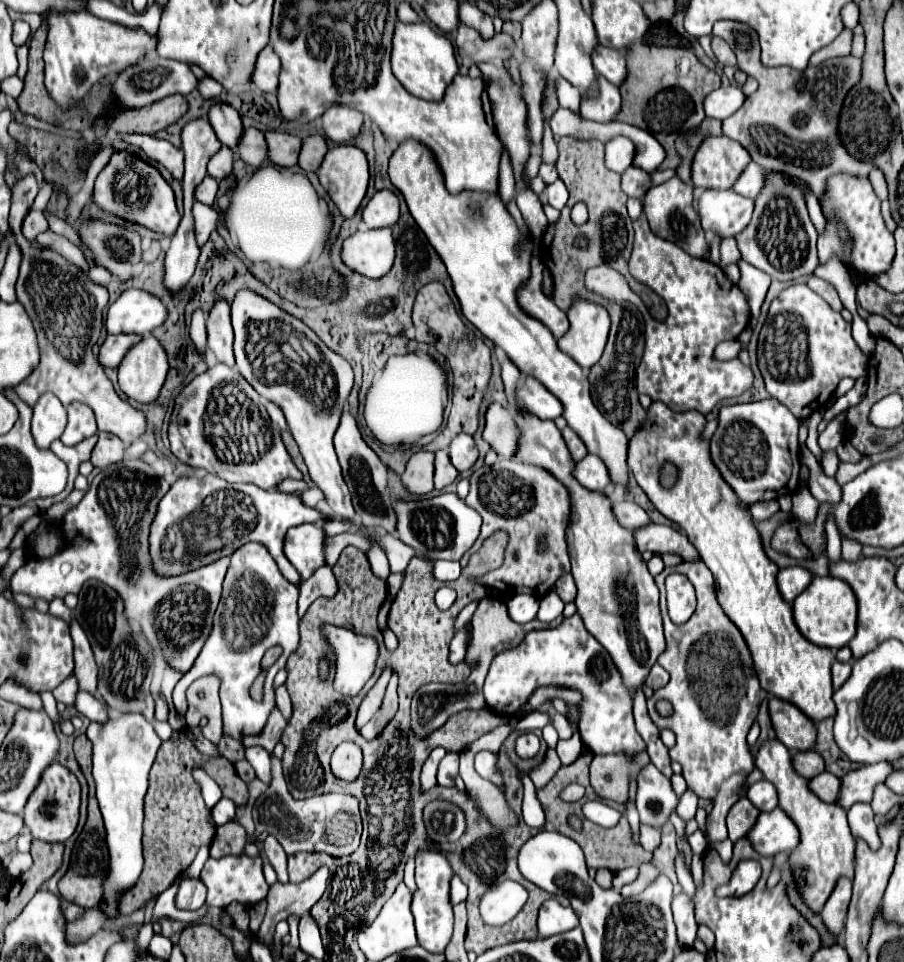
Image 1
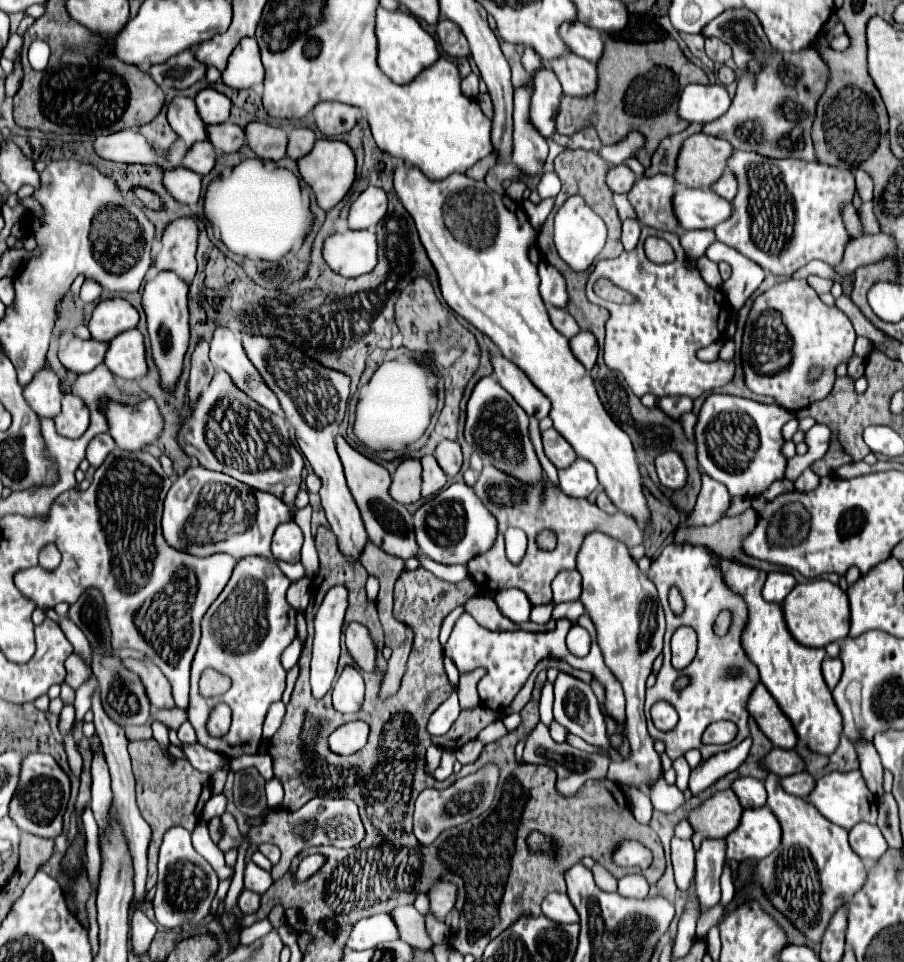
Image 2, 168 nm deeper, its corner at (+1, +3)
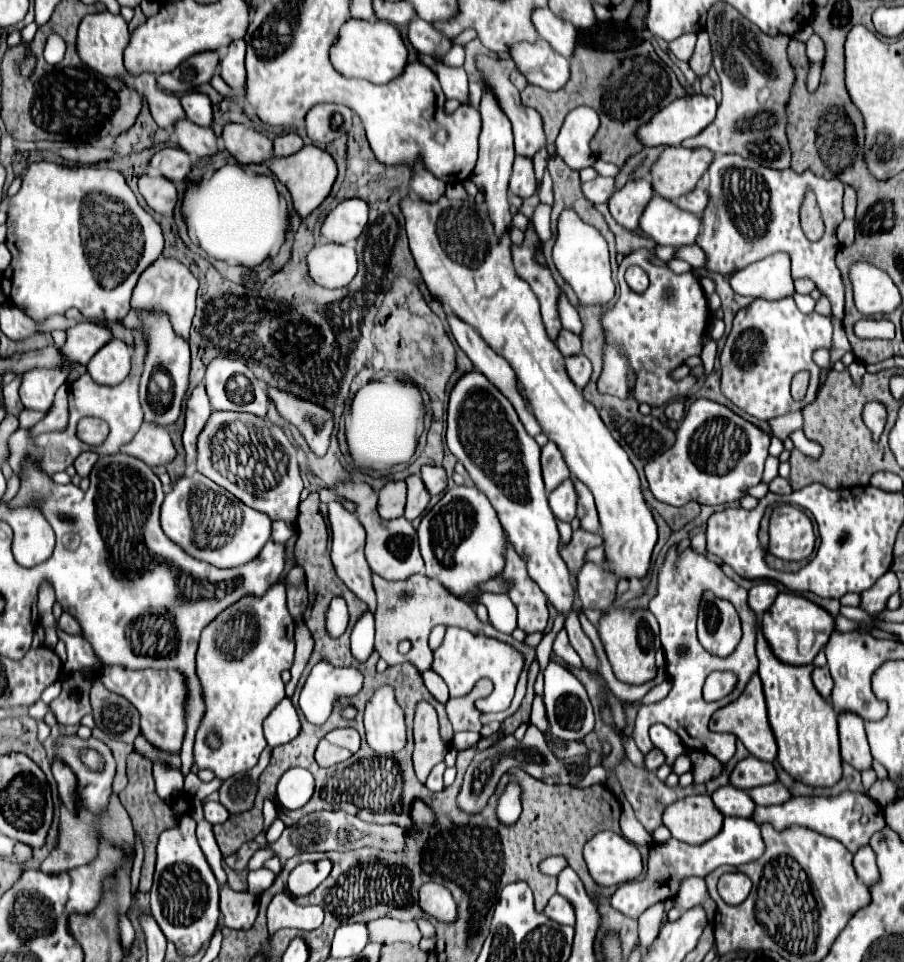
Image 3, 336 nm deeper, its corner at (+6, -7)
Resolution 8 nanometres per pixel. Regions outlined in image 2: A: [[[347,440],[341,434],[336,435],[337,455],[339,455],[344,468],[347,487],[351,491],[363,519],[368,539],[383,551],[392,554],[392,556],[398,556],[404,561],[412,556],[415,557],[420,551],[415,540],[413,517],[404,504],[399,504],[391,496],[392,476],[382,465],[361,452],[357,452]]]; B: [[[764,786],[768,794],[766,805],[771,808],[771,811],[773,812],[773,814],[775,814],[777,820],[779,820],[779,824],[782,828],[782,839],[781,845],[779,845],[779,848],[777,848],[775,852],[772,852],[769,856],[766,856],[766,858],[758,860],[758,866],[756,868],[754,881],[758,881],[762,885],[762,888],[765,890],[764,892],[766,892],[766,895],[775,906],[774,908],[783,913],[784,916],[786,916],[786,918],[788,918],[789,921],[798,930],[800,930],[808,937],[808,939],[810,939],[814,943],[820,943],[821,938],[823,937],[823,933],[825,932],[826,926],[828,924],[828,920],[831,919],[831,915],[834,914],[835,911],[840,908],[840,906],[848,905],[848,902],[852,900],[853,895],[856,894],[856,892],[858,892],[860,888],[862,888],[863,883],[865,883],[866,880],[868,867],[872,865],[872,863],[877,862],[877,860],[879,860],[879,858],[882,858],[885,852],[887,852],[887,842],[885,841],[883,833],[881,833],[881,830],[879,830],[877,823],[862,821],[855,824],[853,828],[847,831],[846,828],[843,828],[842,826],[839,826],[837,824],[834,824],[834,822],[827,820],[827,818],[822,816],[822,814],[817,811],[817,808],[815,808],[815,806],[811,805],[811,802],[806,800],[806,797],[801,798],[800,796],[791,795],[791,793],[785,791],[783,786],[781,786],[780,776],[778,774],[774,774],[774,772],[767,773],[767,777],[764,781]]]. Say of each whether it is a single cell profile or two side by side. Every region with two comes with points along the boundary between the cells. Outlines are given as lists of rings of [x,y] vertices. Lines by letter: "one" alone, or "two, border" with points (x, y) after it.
A: one
B: two, border (848, 831), (847, 841), (850, 847), (868, 866)

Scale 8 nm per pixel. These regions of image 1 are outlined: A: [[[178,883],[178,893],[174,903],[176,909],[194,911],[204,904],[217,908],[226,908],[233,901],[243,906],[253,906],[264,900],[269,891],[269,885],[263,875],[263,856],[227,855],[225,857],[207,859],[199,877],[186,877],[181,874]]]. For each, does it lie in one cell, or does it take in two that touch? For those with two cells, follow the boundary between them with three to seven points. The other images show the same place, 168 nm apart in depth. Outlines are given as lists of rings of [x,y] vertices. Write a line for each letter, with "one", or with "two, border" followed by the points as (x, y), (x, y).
A: two, border (198, 877), (206, 888), (206, 903)

